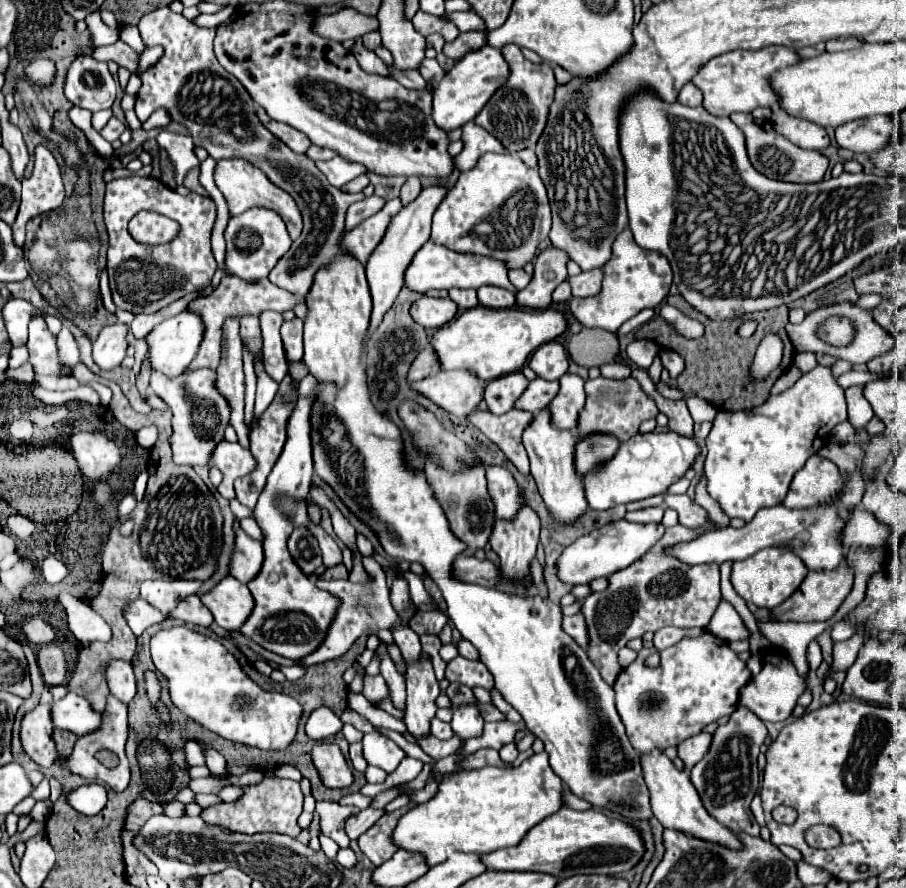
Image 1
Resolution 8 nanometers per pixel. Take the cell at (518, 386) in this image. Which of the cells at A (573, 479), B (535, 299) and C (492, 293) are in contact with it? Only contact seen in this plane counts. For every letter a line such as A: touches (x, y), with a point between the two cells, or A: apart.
A: apart
B: apart
C: apart

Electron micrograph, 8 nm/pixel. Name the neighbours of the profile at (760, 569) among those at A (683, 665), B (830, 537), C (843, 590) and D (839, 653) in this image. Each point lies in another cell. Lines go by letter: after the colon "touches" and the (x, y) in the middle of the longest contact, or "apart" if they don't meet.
A: apart
B: touches (777, 546)
C: touches (792, 593)
D: apart

